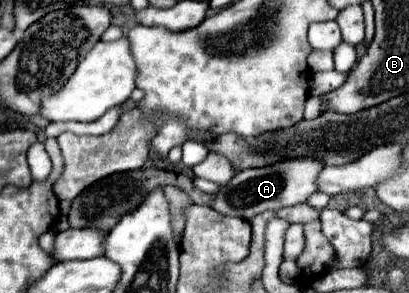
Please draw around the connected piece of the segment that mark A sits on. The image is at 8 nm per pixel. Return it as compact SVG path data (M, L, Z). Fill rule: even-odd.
M302 158L302 160L284 160L266 168L254 168L254 170L242 170L232 176L228 184L222 184L218 188L210 204L212 210L224 214L224 216L236 216L242 220L250 220L260 212L266 210L280 210L288 208L300 202L306 202L310 194L316 192L316 176L322 170L320 162L314 158Z

